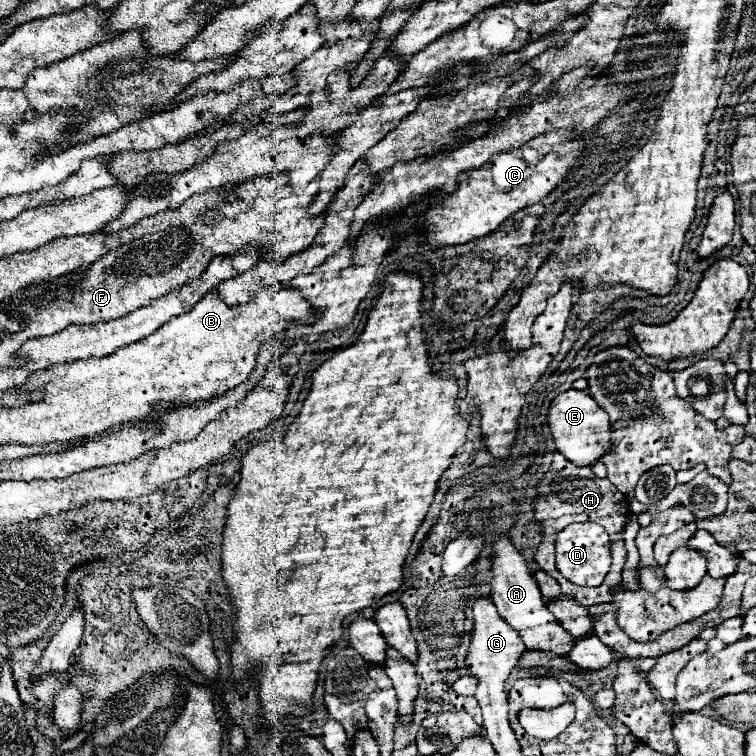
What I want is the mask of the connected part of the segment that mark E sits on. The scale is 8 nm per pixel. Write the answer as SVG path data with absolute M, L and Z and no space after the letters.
M571 388L567 392L561 392L549 406L547 424L553 434L555 448L575 466L589 466L599 460L605 450L609 450L609 416L583 390Z

